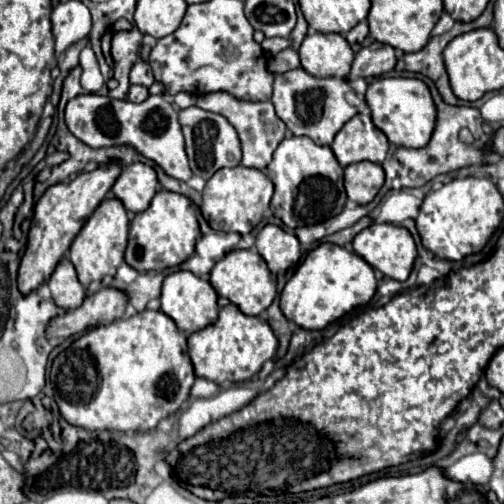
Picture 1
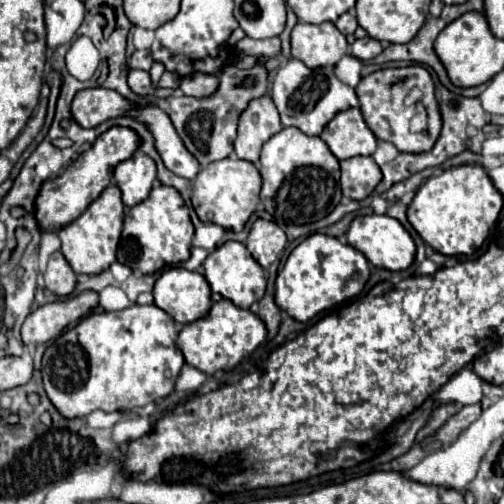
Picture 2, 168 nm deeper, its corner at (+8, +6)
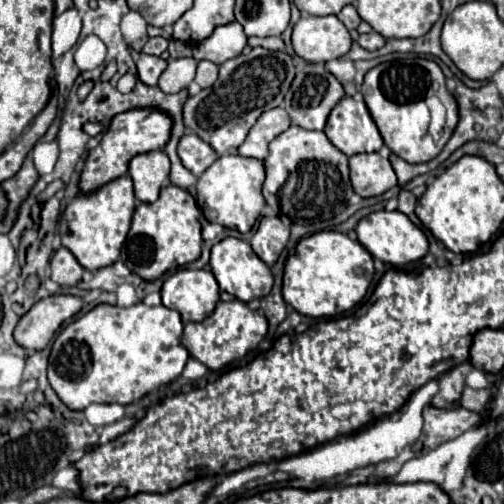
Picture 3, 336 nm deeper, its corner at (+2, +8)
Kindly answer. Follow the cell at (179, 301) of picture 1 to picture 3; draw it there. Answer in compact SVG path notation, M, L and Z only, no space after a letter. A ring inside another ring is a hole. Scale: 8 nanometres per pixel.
M178 270L164 280L162 304L178 310L182 322L200 322L216 308L218 282L210 270Z

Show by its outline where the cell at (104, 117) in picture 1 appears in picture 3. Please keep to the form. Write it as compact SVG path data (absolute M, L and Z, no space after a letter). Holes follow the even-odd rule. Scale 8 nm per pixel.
M184 132L178 142L178 156L184 168L188 168L194 176L200 176L218 158L218 154L192 132Z

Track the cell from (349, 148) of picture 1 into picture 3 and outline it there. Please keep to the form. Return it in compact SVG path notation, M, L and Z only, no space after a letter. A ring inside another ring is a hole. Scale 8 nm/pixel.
M352 96L342 98L330 112L324 134L346 156L378 152L384 146L364 100L356 100Z

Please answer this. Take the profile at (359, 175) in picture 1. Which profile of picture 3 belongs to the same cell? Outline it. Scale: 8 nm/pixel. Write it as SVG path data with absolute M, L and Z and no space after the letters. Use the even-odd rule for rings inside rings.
M354 154L350 156L350 180L358 196L380 196L396 186L396 174L386 158L380 154Z

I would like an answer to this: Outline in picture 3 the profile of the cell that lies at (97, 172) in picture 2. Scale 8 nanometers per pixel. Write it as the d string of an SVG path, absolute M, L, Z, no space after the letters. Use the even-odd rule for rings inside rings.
M138 108L138 110L128 110L122 114L116 114L112 118L108 130L104 132L100 144L94 150L90 150L84 160L84 168L82 168L80 180L78 180L78 192L92 194L94 190L102 188L110 180L124 176L128 172L128 162L136 154L146 154L146 152L164 148L164 144L168 142L168 136L170 136L170 126L172 126L170 118L156 108Z

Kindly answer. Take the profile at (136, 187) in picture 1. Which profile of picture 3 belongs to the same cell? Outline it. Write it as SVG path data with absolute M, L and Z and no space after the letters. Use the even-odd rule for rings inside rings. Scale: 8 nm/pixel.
M164 150L138 154L130 160L128 176L134 182L134 194L140 202L154 202L162 184L168 180L170 160Z

